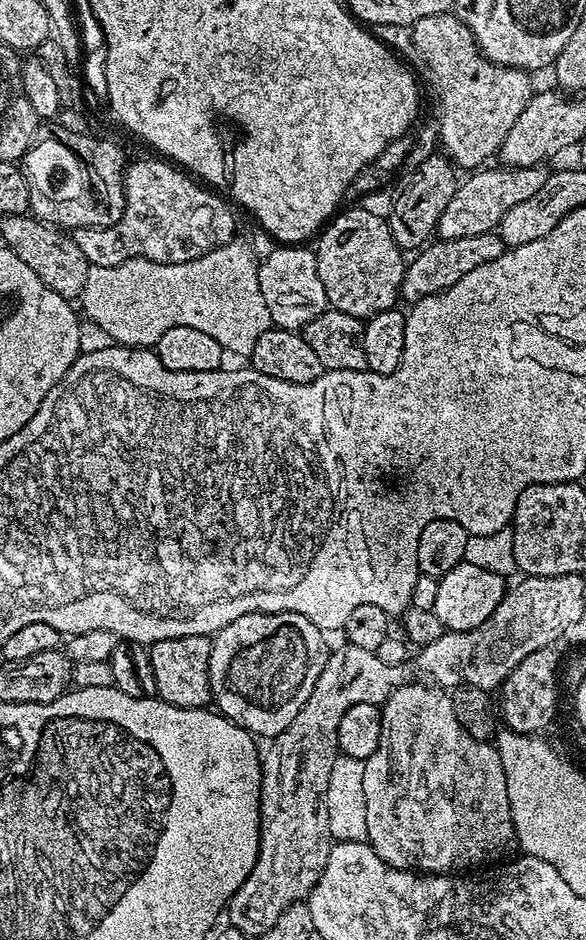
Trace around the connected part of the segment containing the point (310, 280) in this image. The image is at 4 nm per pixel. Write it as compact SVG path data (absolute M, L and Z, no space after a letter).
M276 246L265 260L263 257L259 261L258 267L258 286L262 286L262 298L266 298L266 310L270 310L275 327L303 330L318 314L328 311L330 305L326 290L322 290L322 278L318 278L318 262L311 247Z

